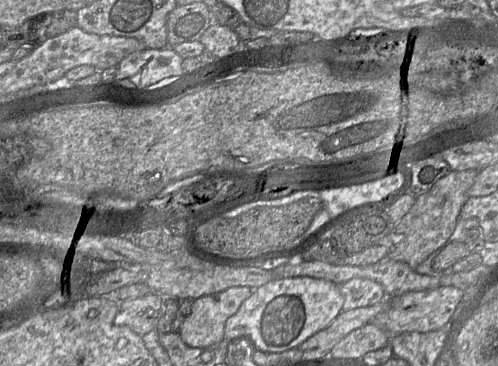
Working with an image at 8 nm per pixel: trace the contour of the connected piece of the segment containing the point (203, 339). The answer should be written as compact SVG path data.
M232 286L193 300L191 312L179 330L183 342L194 348L208 348L222 342L227 319L253 291L247 286Z

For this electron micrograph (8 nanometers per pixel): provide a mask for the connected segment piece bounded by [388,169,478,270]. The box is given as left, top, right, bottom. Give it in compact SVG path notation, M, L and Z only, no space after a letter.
M473 169L450 171L448 175L438 180L428 193L416 196L413 206L389 234L393 246L388 257L405 262L415 270L432 252L446 245L460 218L461 209L468 199L468 190L477 175L478 171Z

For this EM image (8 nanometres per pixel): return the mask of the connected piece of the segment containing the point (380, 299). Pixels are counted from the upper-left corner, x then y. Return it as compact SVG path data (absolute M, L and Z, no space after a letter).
M365 278L350 279L340 290L344 297L343 311L384 303L387 298L381 284Z

